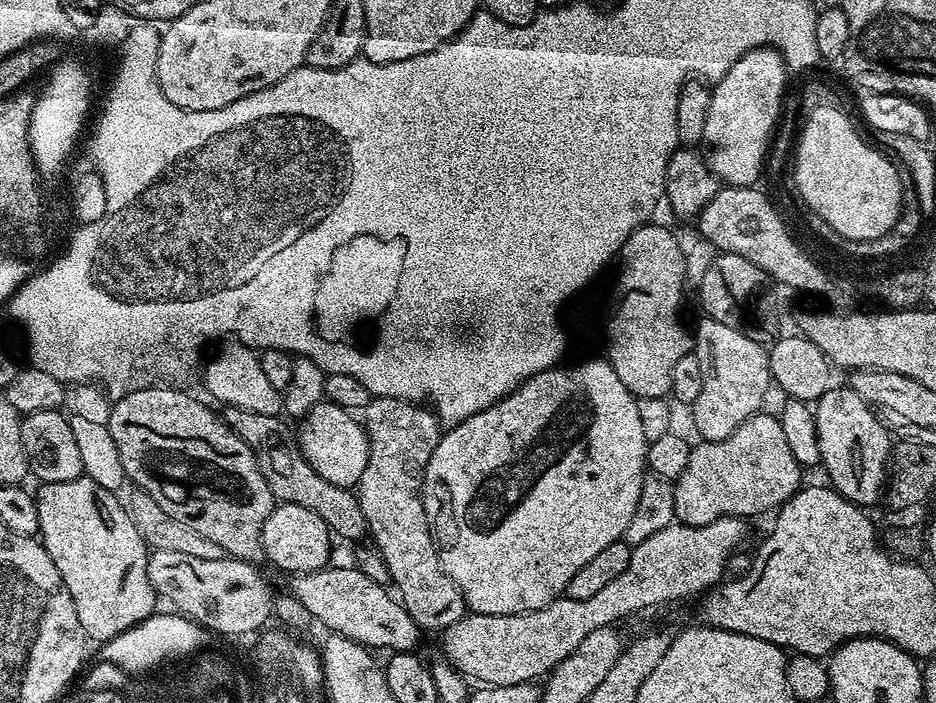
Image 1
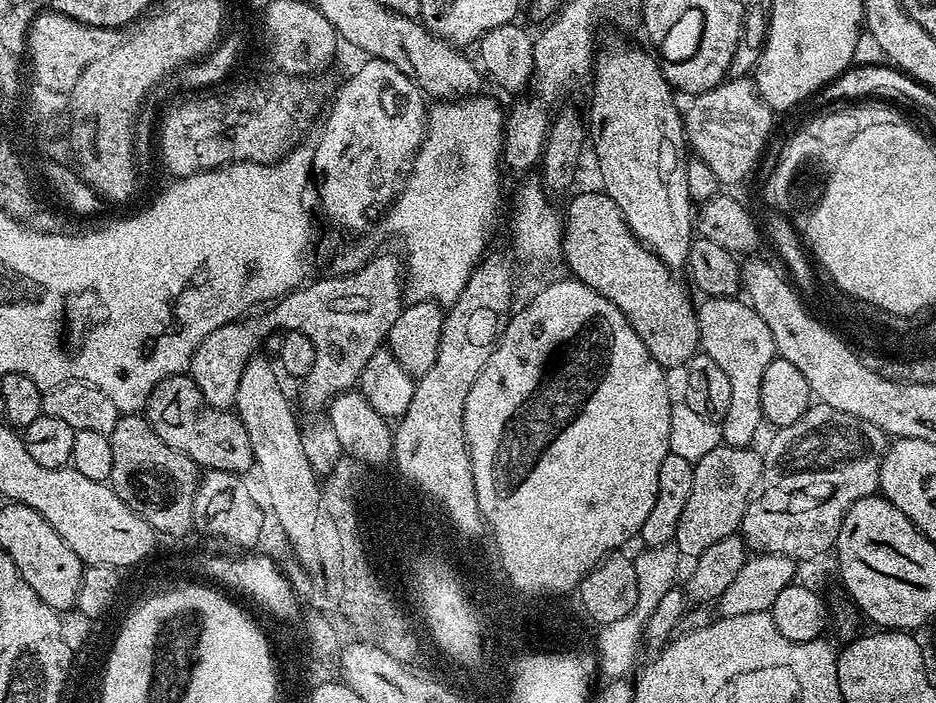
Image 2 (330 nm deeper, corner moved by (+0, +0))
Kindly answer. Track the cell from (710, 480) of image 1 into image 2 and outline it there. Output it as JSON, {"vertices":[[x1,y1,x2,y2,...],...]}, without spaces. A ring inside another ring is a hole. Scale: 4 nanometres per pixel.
{"vertices":[[721,443,720,447,710,450,706,458,695,461,694,486,690,489,686,510,682,510,682,518,678,518,674,541,681,557,698,557,702,550,714,546,714,542,722,542,722,538,739,533,748,499,764,465,763,455,754,449,752,446,732,448,729,444]]}

